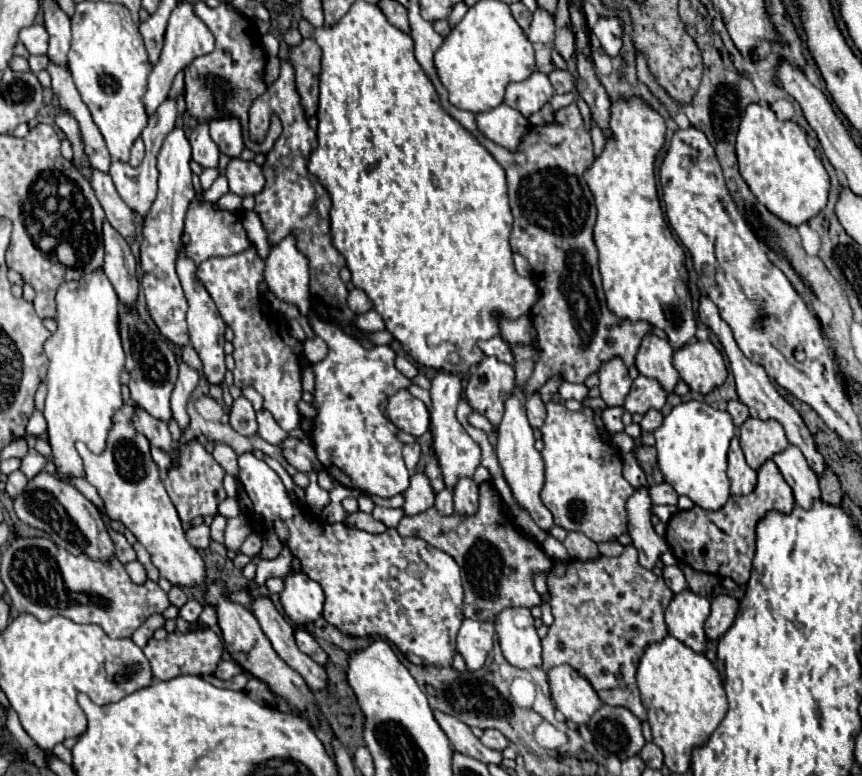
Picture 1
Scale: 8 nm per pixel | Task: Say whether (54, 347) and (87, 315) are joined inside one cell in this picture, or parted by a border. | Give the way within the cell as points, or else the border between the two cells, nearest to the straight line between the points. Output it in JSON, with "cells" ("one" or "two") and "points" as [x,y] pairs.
{"cells":"one","points":[[66,325]]}

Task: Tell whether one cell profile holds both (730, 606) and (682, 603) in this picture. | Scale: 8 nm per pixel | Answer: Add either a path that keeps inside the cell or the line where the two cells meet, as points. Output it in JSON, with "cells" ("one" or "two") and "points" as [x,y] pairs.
{"cells":"two","points":[[708,640],[707,635],[704,631],[704,625],[705,620],[707,620],[710,614],[711,598]]}

